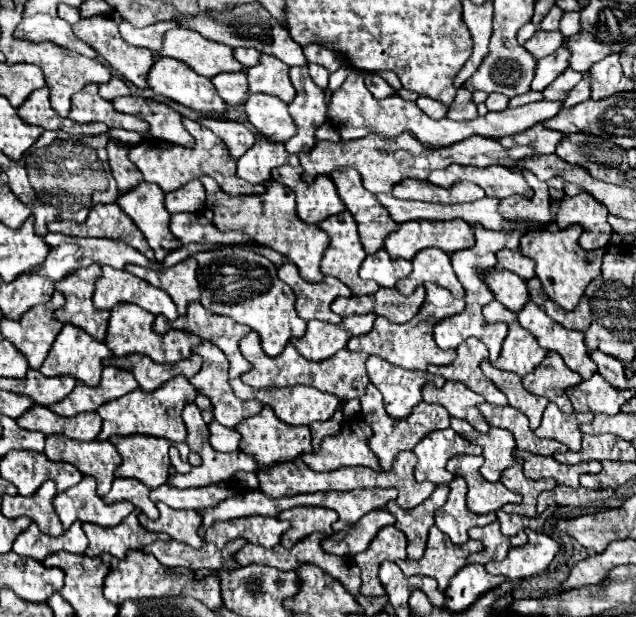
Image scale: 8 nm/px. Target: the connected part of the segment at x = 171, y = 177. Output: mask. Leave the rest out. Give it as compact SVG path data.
M186 119L184 125L186 125L186 131L196 139L196 145L192 149L164 143L164 141L142 141L130 149L128 157L142 171L144 181L156 183L162 187L164 193L170 193L172 189L178 189L180 185L188 183L190 179L210 175L218 183L230 183L230 185L224 185L224 191L228 195L260 195L260 193L264 193L264 189L266 189L264 185L252 185L240 177L236 177L236 161L230 157L230 151L222 143L222 139L218 139L210 129L202 127L200 123L196 123L192 119Z

